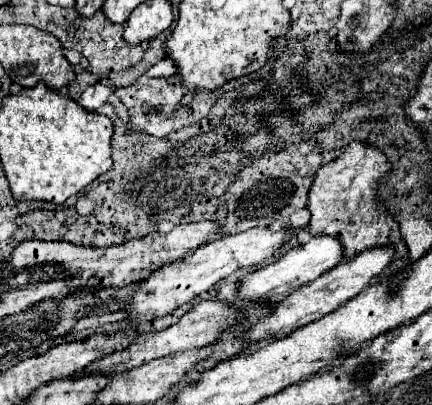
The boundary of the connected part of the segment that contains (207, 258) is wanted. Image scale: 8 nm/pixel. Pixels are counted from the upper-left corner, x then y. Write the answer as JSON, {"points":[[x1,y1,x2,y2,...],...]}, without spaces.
{"points":[[256,226,246,232,222,236,214,242,208,242,208,244,196,248,196,252,188,252,188,256,184,260,180,260,176,264,166,264,166,266,158,268,148,280,140,282,140,288,134,292,132,300,126,306,126,310,130,312,128,318,142,322,142,320,154,320,158,316,174,312,178,306,182,306,182,304,190,302,192,298,196,298,198,294,210,290,216,282,224,280,232,272,268,262,286,242,290,242,290,238,292,238,290,228,282,228,282,230,274,232,270,228]]}

